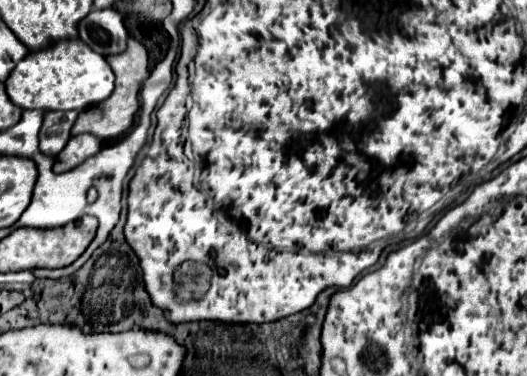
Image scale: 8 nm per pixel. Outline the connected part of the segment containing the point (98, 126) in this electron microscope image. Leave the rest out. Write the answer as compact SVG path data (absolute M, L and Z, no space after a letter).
M128 39L126 51L122 51L118 55L108 55L106 61L116 75L116 89L112 91L112 97L108 97L108 101L102 101L100 105L94 105L94 107L90 107L78 115L78 119L72 127L72 135L92 133L100 139L114 139L114 137L124 135L134 123L134 115L140 109L138 93L140 93L142 81L148 77L148 51L140 41Z

